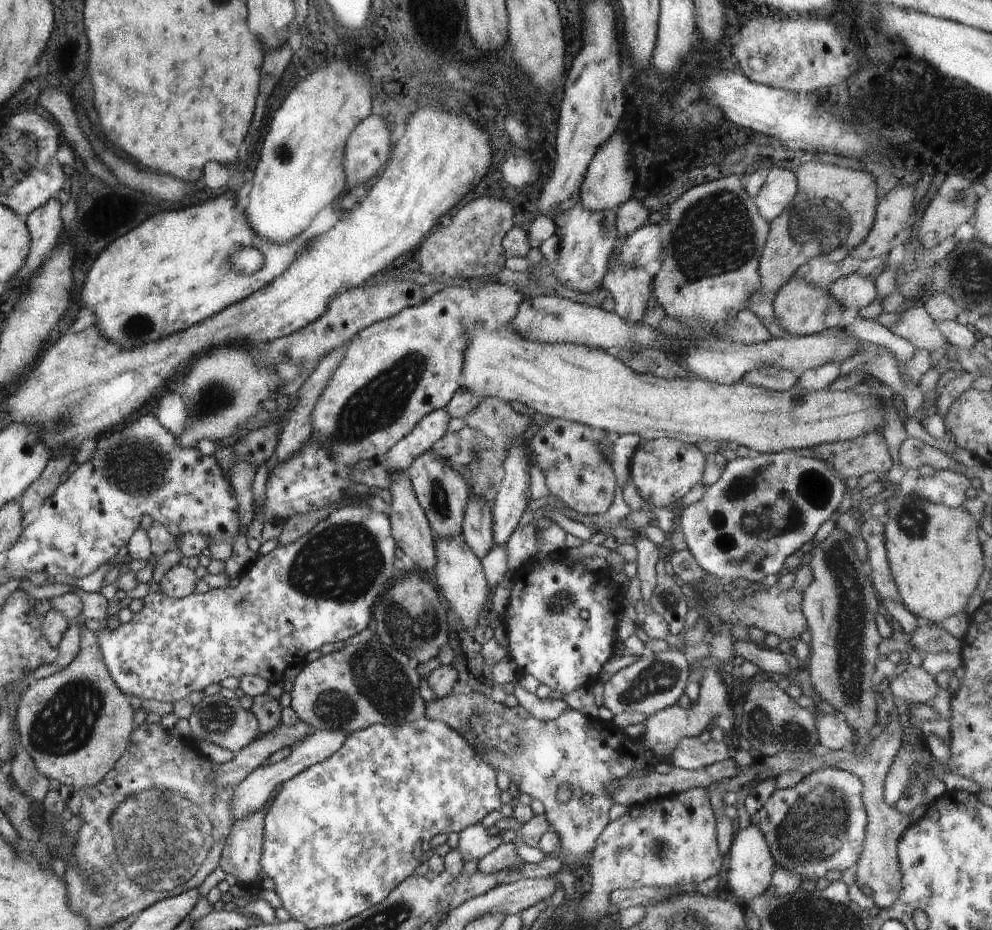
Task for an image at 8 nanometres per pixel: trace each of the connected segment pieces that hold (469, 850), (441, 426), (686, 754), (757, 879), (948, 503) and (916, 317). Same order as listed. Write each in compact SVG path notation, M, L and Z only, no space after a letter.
M481 823L470 826L459 834L460 840L457 848L460 850L464 864L474 859L480 861L503 844L501 835L490 836Z
M446 408L438 409L428 414L405 438L392 446L380 463L390 471L407 472L413 461L430 449L447 434L448 416Z
M699 737L680 738L670 758L671 766L684 770L698 770L716 762L728 760L728 748L724 742L700 741Z
M750 824L744 830L738 830L729 852L730 861L725 863L723 875L724 888L733 891L741 902L746 904L750 900L754 900L756 896L767 892L771 878L778 866L772 858L772 852L770 852L770 846L768 846L764 834L760 832L756 824Z
M941 469L932 477L919 477L913 492L927 502L956 509L963 506L966 491L974 483L954 469Z
M908 305L900 319L889 329L895 336L905 339L915 350L932 353L945 347L946 338L922 305Z

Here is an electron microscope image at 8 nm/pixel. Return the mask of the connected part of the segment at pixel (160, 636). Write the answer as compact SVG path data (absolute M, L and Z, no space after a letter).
M366 502L360 504L348 504L332 512L326 520L318 522L312 530L304 534L297 542L288 546L277 546L266 556L258 556L257 560L241 576L238 586L210 589L206 594L196 594L186 596L180 600L172 599L158 592L148 592L143 598L144 608L134 614L130 622L119 624L118 627L110 630L105 628L96 631L96 640L99 641L100 652L103 662L110 670L111 677L114 678L119 692L126 696L135 696L142 701L156 700L164 703L172 703L179 700L188 700L192 692L200 692L207 686L218 684L228 677L238 680L244 676L260 676L262 680L271 684L284 681L285 672L288 668L300 665L306 658L311 658L319 653L324 644L336 644L336 642L353 638L358 633L362 633L373 624L373 610L375 603L388 591L389 586L397 575L394 565L396 542L391 536L391 525L389 516L373 510Z

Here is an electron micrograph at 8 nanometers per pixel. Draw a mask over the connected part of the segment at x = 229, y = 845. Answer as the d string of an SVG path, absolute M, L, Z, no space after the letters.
M254 812L246 818L233 822L232 829L221 853L219 867L224 873L232 874L241 887L259 887L263 854L263 815Z

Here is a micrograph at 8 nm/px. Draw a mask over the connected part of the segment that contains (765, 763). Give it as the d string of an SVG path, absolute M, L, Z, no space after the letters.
M902 712L902 718L890 722L884 727L878 738L875 738L866 746L866 750L862 754L858 754L858 750L853 746L844 746L836 752L829 751L826 756L818 757L813 752L806 753L804 756L796 755L790 751L779 751L770 757L760 757L752 765L756 770L770 770L776 774L796 770L805 766L809 771L836 767L844 769L860 778L863 785L863 802L868 816L868 826L866 826L866 836L864 836L864 844L862 844L862 852L860 858L856 862L856 886L868 886L872 890L872 898L875 907L878 909L890 909L900 896L901 875L898 867L897 845L901 840L904 830L910 825L910 815L902 815L893 807L888 806L884 802L883 789L884 782L890 769L891 763L894 761L895 755L904 742L904 726L906 719Z

